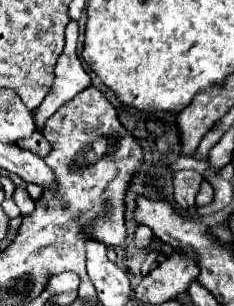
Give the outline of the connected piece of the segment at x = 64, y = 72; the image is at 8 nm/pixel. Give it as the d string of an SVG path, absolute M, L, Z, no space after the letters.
M70 21L66 27L66 45L56 65L56 87L52 89L52 95L48 95L48 99L44 99L44 103L36 109L34 115L34 121L40 125L40 133L44 131L46 119L64 101L72 99L76 93L80 93L90 85L90 75L84 71L76 53L76 41L78 41L78 21Z

